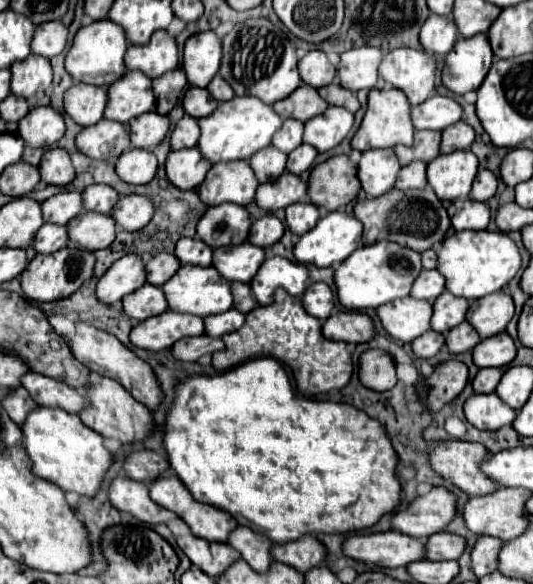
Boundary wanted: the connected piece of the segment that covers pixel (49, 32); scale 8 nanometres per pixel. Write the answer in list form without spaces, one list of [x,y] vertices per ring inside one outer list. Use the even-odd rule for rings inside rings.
[[[48,21],[46,25],[38,25],[32,39],[32,53],[50,59],[64,51],[66,37],[68,29],[62,25],[62,21]]]

